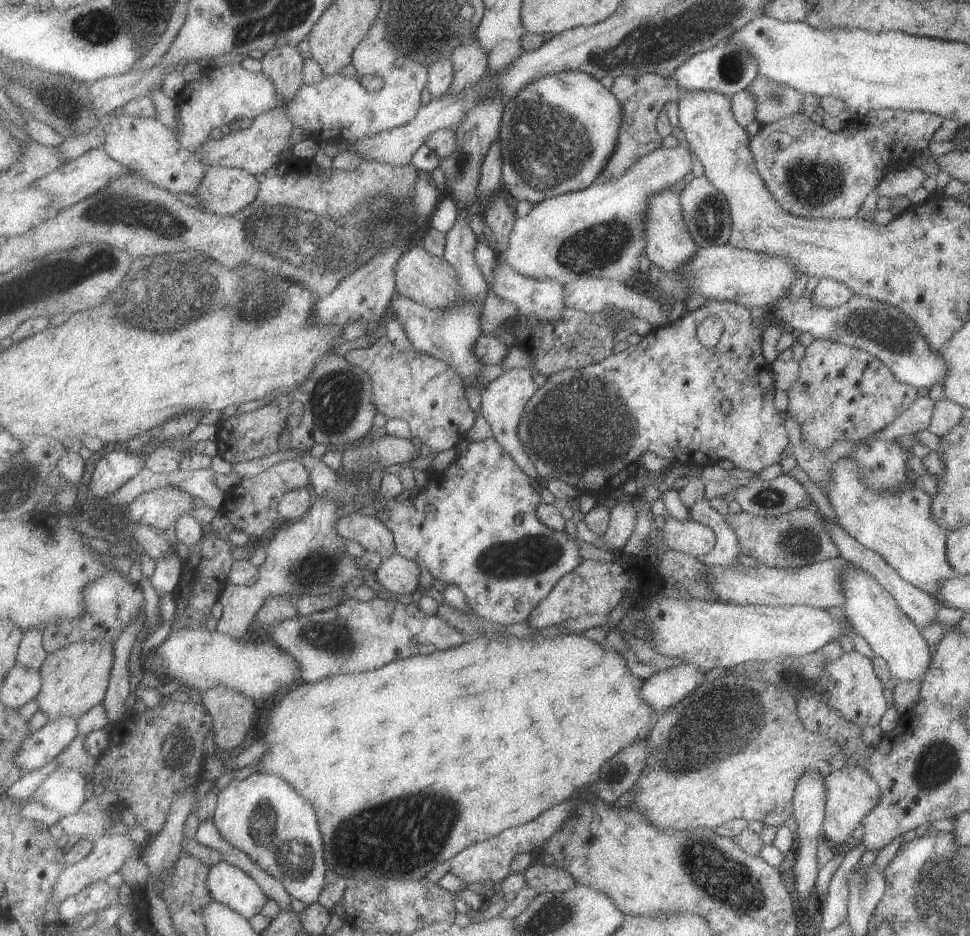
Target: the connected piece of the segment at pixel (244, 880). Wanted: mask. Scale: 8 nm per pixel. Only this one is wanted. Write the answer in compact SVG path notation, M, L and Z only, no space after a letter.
M226 861L212 867L208 886L214 899L240 912L248 920L260 916L270 902L267 891L248 871Z

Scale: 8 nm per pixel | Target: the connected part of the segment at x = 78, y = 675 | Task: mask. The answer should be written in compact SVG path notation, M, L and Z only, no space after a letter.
M76 642L70 648L58 650L56 654L49 654L48 660L41 670L43 674L43 689L38 698L40 712L44 712L49 722L62 720L66 716L74 716L76 720L84 718L90 710L102 704L111 685L111 678L115 667L115 642Z

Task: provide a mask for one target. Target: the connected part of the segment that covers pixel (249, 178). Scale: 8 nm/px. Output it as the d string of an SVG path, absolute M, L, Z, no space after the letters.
M240 167L209 169L195 196L206 212L221 216L242 212L256 202L262 182L257 174Z

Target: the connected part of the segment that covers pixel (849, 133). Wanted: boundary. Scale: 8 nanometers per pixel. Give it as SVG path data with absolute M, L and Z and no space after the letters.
M883 109L848 120L843 130L830 132L800 112L760 126L751 138L751 152L767 190L785 212L806 219L850 219L858 216L868 194L880 185L891 169L912 164L916 155L929 148L934 132L944 119L921 111Z

